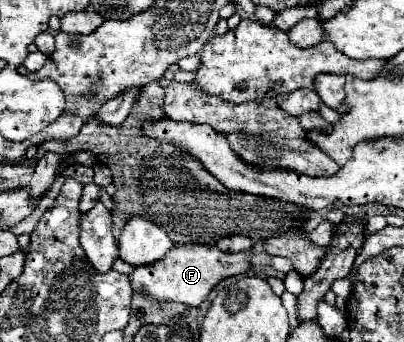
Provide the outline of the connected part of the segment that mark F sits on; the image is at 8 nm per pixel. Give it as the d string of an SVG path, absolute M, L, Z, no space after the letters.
M204 244L174 246L164 258L136 268L130 274L130 282L134 290L146 292L156 300L172 300L182 302L186 306L200 306L220 280L228 276L246 274L252 268L252 256L254 256L252 250L228 254L218 250L216 246L204 246Z

